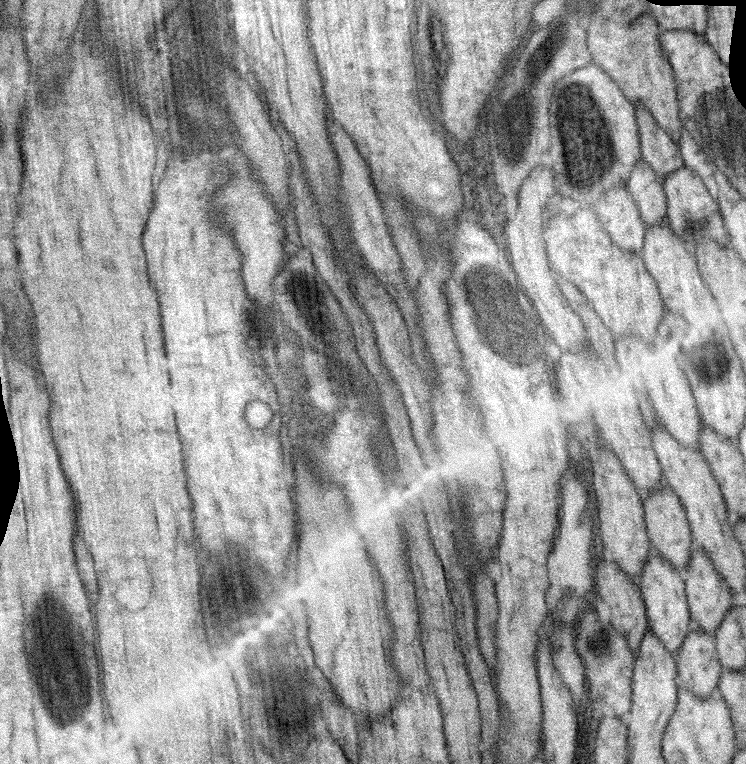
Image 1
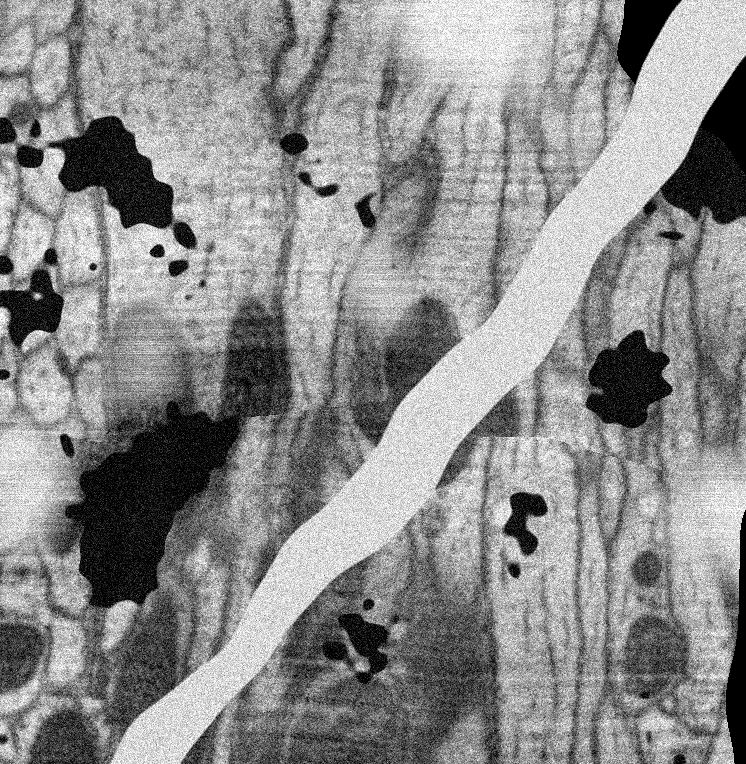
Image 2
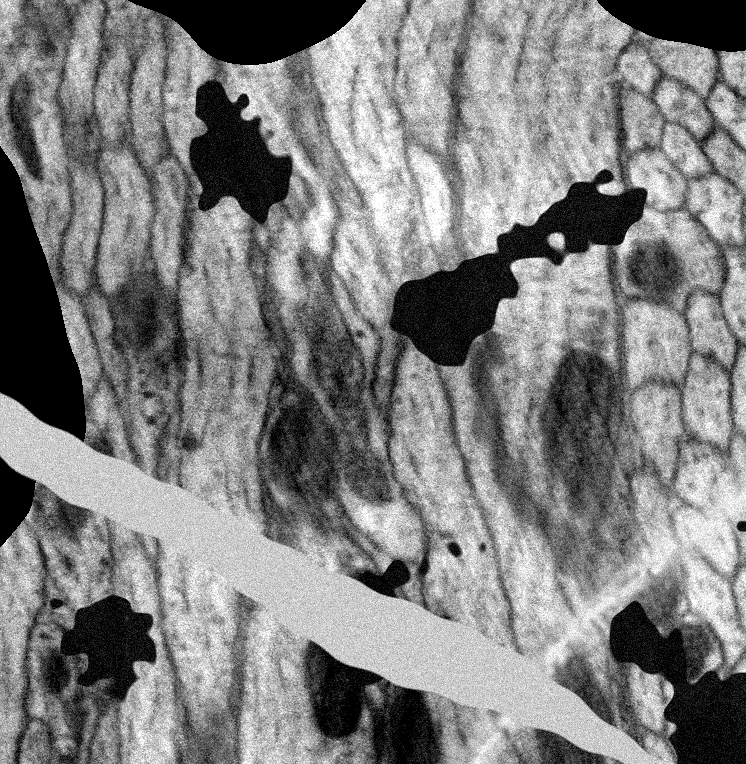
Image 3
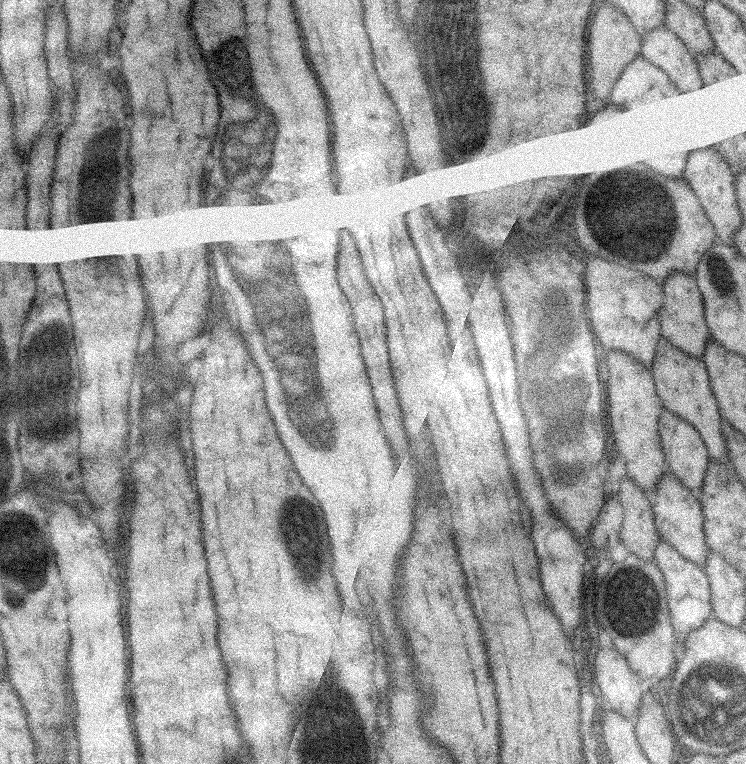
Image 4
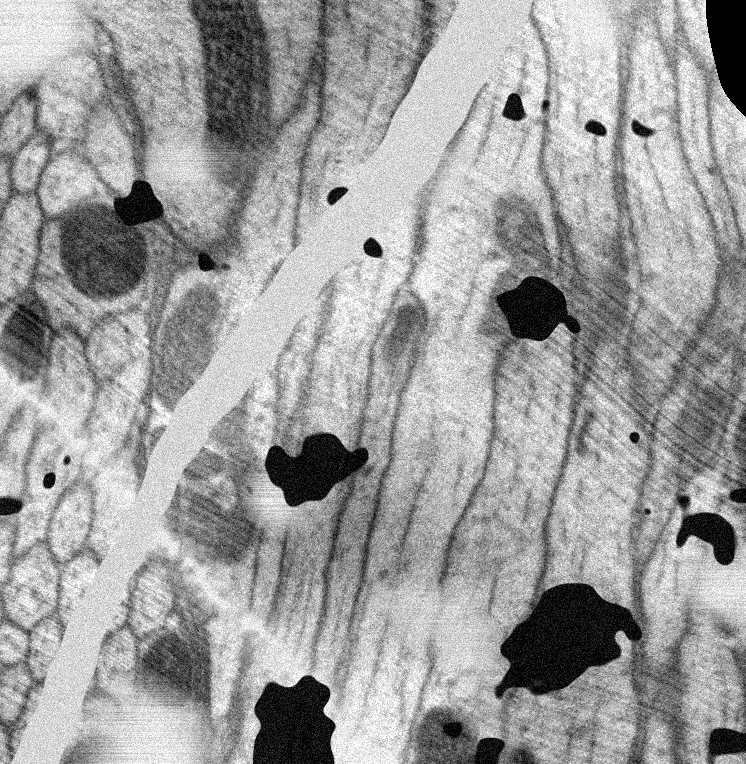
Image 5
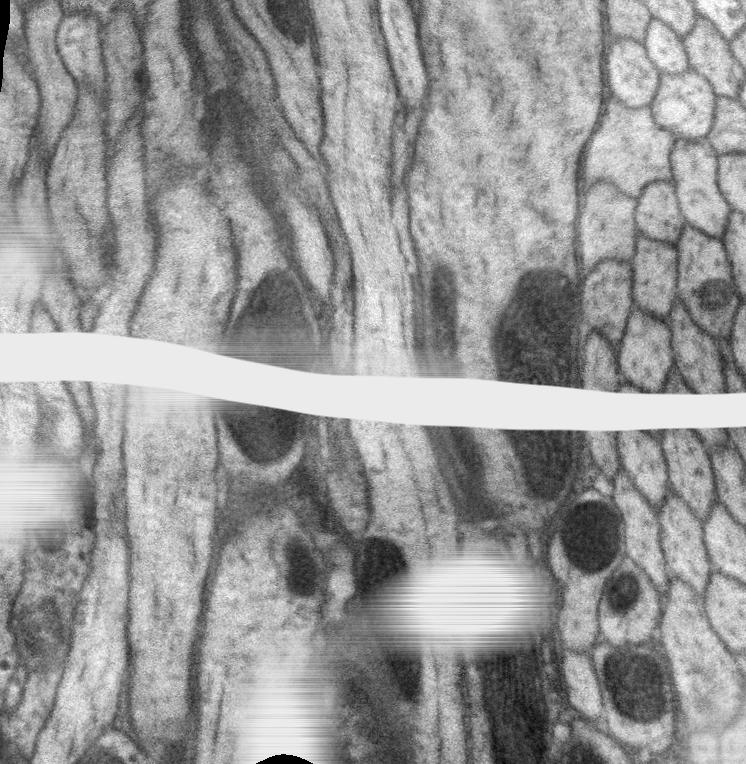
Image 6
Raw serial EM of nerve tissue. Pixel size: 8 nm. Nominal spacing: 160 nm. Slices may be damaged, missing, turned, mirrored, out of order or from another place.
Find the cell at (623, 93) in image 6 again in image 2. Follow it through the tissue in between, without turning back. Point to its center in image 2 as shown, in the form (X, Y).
(48, 73)

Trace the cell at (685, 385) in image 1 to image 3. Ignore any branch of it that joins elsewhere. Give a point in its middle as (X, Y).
(709, 335)

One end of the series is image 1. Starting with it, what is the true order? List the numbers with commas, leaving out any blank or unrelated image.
1, 5, 4, 3, 6, 2

